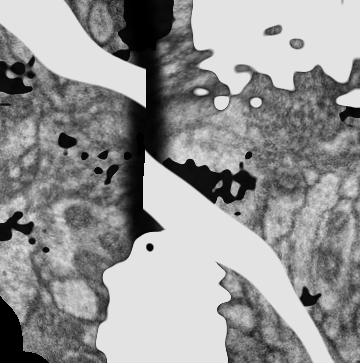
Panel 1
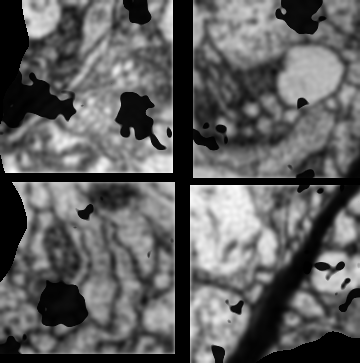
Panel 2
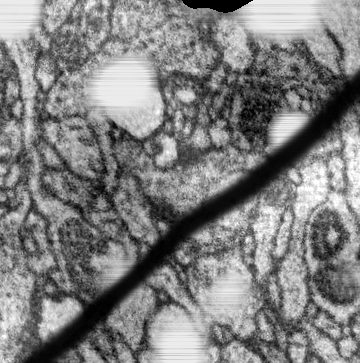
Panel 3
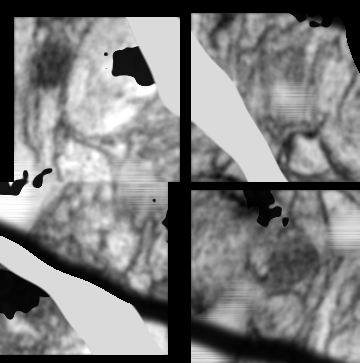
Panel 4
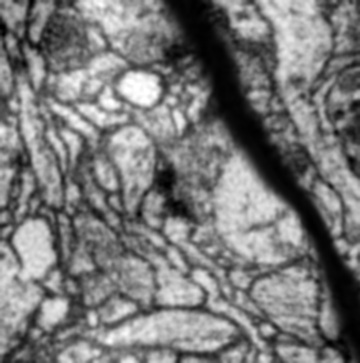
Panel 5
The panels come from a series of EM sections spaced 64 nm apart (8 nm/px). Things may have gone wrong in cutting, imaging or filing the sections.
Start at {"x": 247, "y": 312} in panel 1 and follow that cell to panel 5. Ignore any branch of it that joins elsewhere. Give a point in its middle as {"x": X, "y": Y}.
{"x": 285, "y": 294}

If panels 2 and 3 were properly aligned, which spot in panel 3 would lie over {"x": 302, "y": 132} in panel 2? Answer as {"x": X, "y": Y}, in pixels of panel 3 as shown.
{"x": 144, "y": 166}

